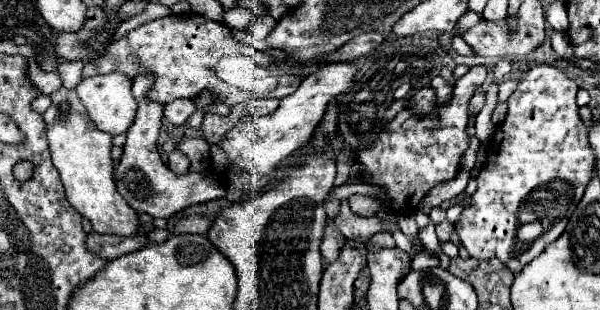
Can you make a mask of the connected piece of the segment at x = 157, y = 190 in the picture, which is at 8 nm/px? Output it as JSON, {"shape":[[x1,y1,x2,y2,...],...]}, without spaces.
{"shape":[[141,75,133,81,133,95,139,101,139,109,137,109,133,127,127,131,127,143,123,147,125,153,117,165,115,183,117,183,117,191,123,195,123,199,135,211,147,213,151,217,169,219,175,213,179,213,191,205,225,197,225,185,207,173,189,171,189,173,181,175,181,173,173,173,165,165,157,148,161,119,163,119,163,107,153,103,153,101,145,101,145,93,151,85,153,85,151,75]]}

